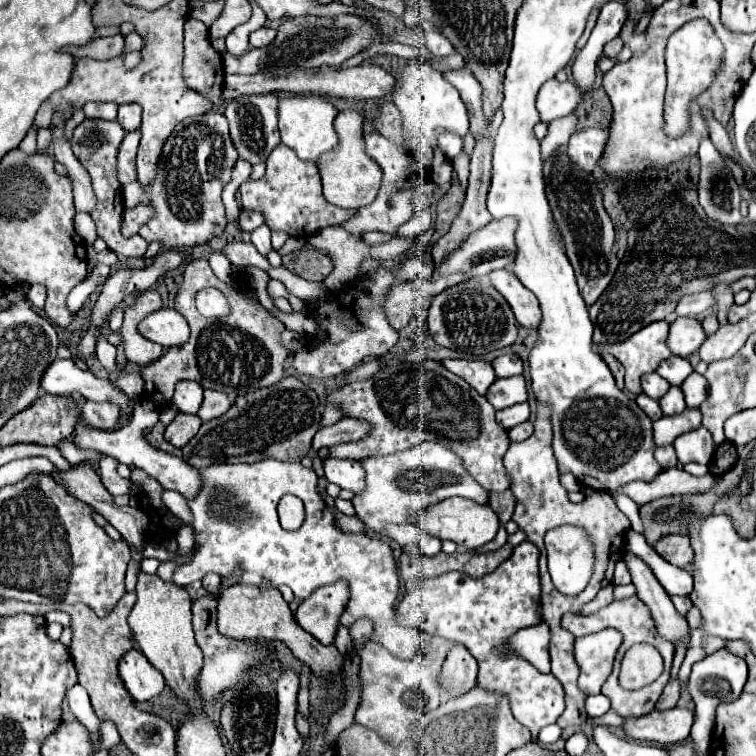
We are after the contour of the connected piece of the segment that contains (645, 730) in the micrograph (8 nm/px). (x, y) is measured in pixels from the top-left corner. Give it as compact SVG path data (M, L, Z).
M673 707L667 711L653 711L641 717L625 717L623 733L637 741L653 741L659 745L673 745L689 737L695 713L689 709Z

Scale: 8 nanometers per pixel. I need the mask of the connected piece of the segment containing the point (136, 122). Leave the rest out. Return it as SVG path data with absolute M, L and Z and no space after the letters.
M123 103L123 105L119 105L117 121L121 121L125 131L139 129L139 125L141 125L141 105L139 103Z

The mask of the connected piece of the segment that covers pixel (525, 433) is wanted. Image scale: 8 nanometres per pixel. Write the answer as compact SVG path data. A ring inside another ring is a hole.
M525 421L525 423L521 423L521 425L513 427L513 429L509 429L507 433L509 433L509 441L511 441L511 443L515 443L515 441L525 441L527 437L531 437L533 425L531 425L529 421Z

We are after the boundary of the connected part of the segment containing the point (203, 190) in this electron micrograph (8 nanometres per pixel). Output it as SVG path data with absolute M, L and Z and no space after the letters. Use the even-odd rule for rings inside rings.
M205 113L181 121L163 147L163 157L151 187L141 187L139 181L123 185L123 199L127 207L139 205L143 199L155 207L155 217L141 227L139 235L149 243L159 241L167 251L205 245L213 237L221 239L227 227L221 191L229 183L237 159L239 153L229 137L223 113Z

